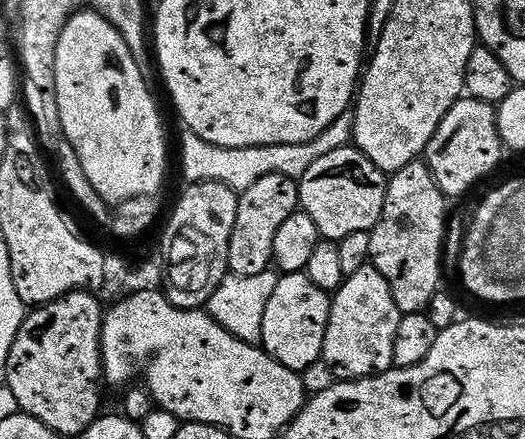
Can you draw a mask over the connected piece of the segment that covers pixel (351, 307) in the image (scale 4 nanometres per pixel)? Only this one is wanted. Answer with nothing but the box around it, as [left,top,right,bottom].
[321,263,401,381]

